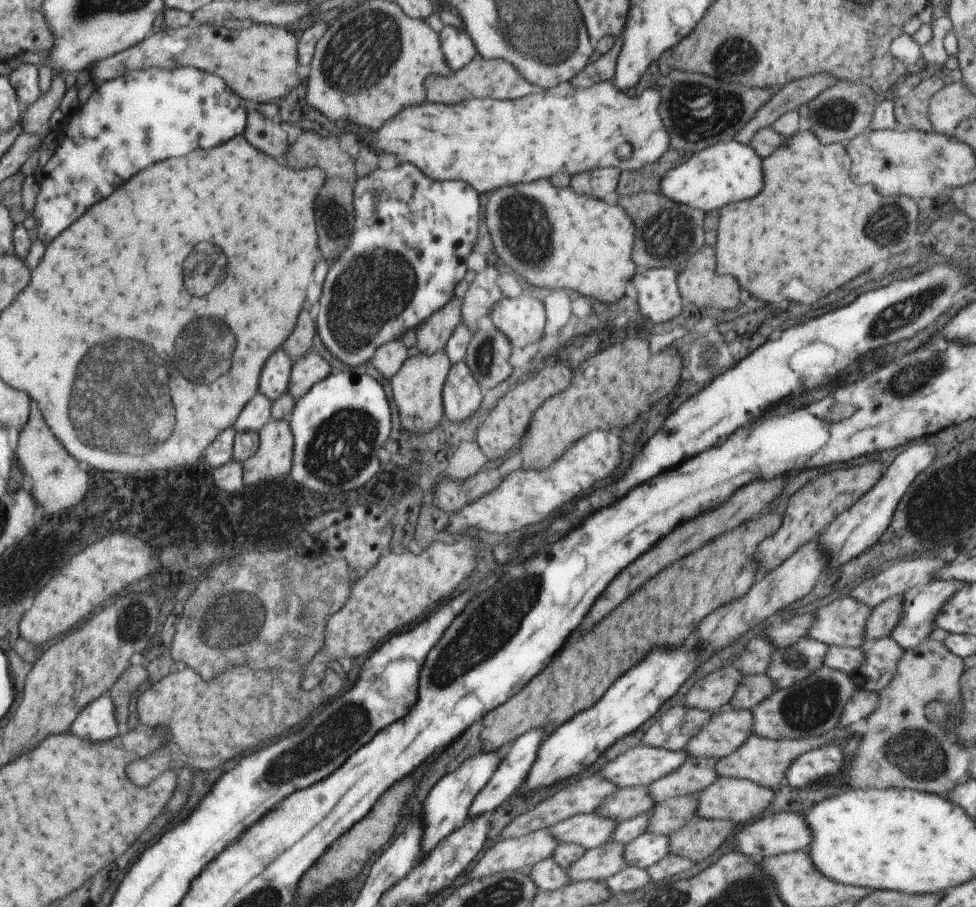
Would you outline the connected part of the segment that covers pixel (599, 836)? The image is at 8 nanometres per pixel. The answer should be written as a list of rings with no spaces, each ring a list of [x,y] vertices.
[[[594,812],[560,821],[550,827],[550,830],[559,842],[593,849],[608,844],[619,824],[616,819],[604,818],[600,813]]]

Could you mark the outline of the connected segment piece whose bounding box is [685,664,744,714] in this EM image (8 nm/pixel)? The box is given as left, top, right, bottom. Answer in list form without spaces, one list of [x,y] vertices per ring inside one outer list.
[[[736,665],[714,671],[694,685],[686,695],[686,705],[716,713],[730,704],[744,674]]]

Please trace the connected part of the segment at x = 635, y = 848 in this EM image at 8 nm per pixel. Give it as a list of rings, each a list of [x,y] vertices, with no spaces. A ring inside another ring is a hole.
[[[642,833],[625,845],[625,857],[629,865],[647,869],[671,852],[669,835]]]

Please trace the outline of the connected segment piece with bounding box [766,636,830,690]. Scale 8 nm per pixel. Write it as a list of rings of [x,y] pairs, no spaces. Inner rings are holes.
[[[806,636],[789,647],[776,647],[771,658],[771,665],[767,670],[767,675],[774,681],[777,690],[787,689],[795,682],[803,681],[815,670],[818,670],[825,662],[825,654],[830,648],[826,643]]]

